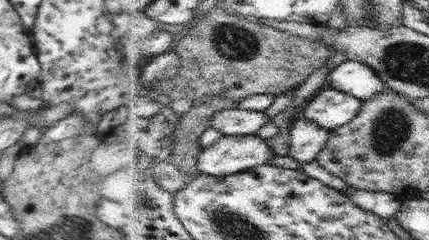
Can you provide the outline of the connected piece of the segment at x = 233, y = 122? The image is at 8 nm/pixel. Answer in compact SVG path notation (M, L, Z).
M237 108L222 110L215 115L214 126L225 135L256 135L272 120L266 112Z

